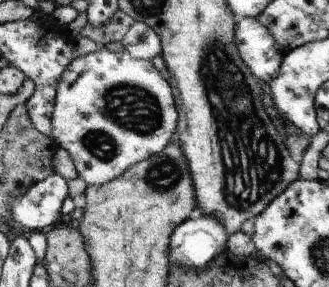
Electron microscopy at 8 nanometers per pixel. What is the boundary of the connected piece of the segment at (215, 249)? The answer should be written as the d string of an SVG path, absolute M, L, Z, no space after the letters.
M213 215L185 219L171 233L168 242L169 264L179 263L188 268L201 269L215 255L226 250L229 234Z

